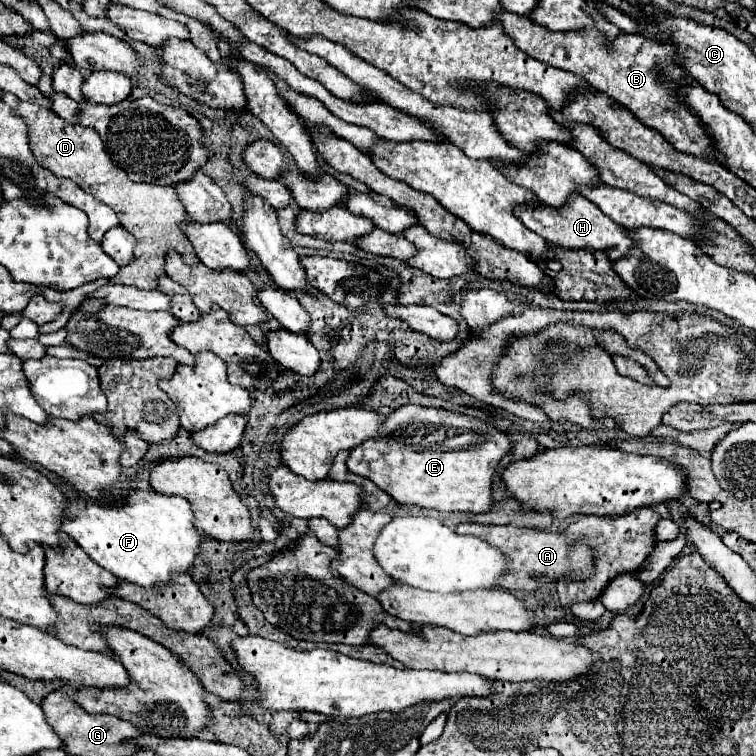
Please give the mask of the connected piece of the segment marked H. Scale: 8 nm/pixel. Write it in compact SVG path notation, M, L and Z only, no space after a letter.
M573 193L567 203L559 209L553 207L543 207L539 203L535 205L519 205L515 207L515 217L533 233L541 235L545 241L553 243L553 245L561 245L567 249L595 249L595 251L605 251L607 257L611 261L621 259L623 255L627 255L627 251L631 249L631 239L627 237L627 229L621 229L617 223L613 223L611 219L607 219L607 215L603 215L599 209L593 207L591 201L583 199L583 195Z

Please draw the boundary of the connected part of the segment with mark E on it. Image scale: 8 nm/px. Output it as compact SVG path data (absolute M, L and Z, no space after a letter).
M403 405L395 409L379 427L379 437L367 439L355 447L347 459L347 469L355 475L367 477L397 503L417 505L423 509L437 511L471 511L485 513L491 509L491 477L503 455L511 451L511 441L507 435L499 433L495 427L487 425L481 419L473 419L461 413Z

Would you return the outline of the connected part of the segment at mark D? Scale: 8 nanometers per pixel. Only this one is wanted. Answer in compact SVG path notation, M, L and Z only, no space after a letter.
M19 103L13 113L27 121L31 141L29 145L37 163L57 177L75 181L83 191L109 205L117 213L119 225L137 239L133 259L129 261L129 265L121 267L119 275L111 279L113 283L133 285L139 289L155 289L157 279L165 275L163 253L167 253L167 249L175 249L187 263L199 263L199 259L195 259L193 247L187 243L187 237L183 235L183 231L179 231L179 219L187 219L187 213L183 211L179 199L175 199L175 191L171 187L131 181L117 165L113 165L113 161L105 153L99 133L91 127L67 123L51 109L43 109L35 103Z

